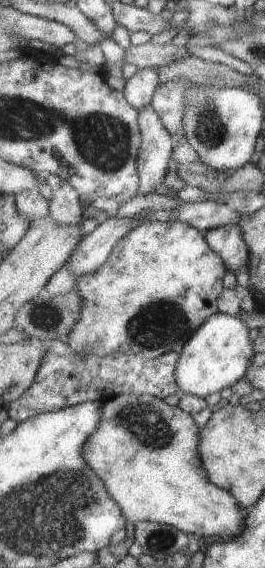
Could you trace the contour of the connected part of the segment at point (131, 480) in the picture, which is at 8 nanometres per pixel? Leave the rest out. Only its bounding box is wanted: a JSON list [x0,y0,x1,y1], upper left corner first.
[85,394,247,540]

